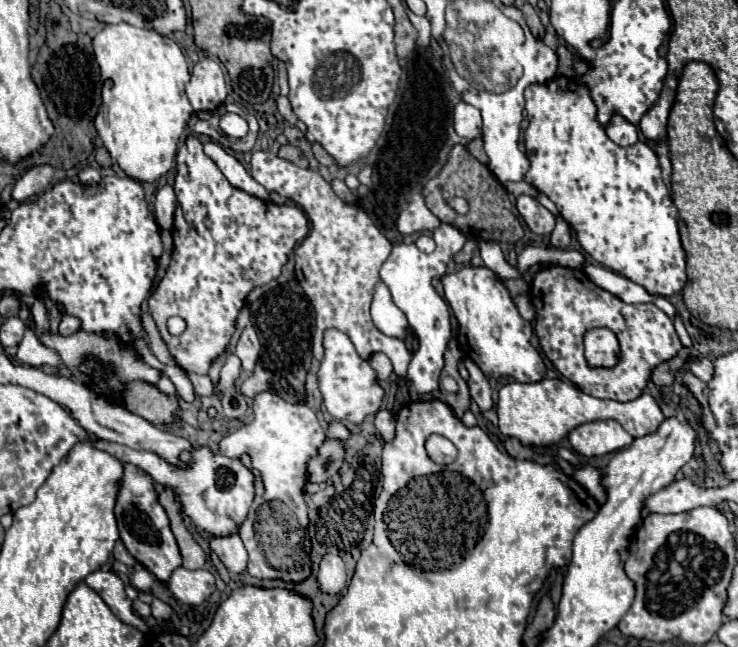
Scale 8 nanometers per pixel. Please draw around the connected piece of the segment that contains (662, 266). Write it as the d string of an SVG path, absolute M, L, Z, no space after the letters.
M558 76L544 84L526 88L526 112L530 126L524 132L530 170L524 180L544 192L560 210L560 216L576 232L584 252L598 264L640 284L652 296L672 296L686 284L686 252L678 234L678 210L662 182L662 172L654 150L644 142L630 148L614 144L596 122L596 106L588 90L578 82L562 82Z

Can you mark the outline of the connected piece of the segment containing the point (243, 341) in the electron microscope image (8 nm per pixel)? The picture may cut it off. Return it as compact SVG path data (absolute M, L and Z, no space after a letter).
M248 326L240 334L240 340L238 340L238 346L236 346L236 352L234 352L242 360L242 368L246 372L252 372L254 370L256 360L258 360L258 352L260 352L260 340L258 340L254 328Z

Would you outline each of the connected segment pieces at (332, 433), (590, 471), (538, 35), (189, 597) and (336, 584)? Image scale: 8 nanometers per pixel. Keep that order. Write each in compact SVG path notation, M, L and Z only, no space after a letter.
M332 420L330 424L328 424L328 430L326 430L326 436L328 438L336 438L336 440L348 440L350 438L350 432L348 432L348 428L342 424L342 422L338 422L338 420Z
M584 466L580 470L574 472L574 480L584 486L592 498L596 498L600 504L606 500L606 492L600 484L600 478L602 478L602 472L598 468L592 468L592 466Z
M524 4L524 6L522 6L522 14L524 14L524 20L526 20L530 32L534 34L534 38L536 38L536 40L542 40L542 38L544 38L544 26L542 26L536 10L534 10L530 4Z
M186 568L174 570L168 588L180 602L190 606L202 604L216 590L214 576L208 570L186 570Z
M326 554L322 558L318 582L320 582L322 592L328 592L328 594L338 594L346 586L348 576L346 576L346 568L344 568L344 562L340 556Z

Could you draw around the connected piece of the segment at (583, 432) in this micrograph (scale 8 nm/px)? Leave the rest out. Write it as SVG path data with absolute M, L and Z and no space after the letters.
M598 420L574 428L568 440L578 454L594 458L630 446L634 438L616 420Z

